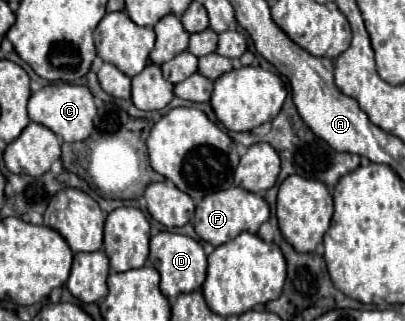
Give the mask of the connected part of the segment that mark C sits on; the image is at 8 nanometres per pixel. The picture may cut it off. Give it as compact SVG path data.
M66 82L48 84L30 96L28 116L32 122L38 122L50 128L64 142L78 142L78 140L86 140L94 128L92 122L96 118L96 104L94 104L94 96L88 90L88 86L66 84Z

